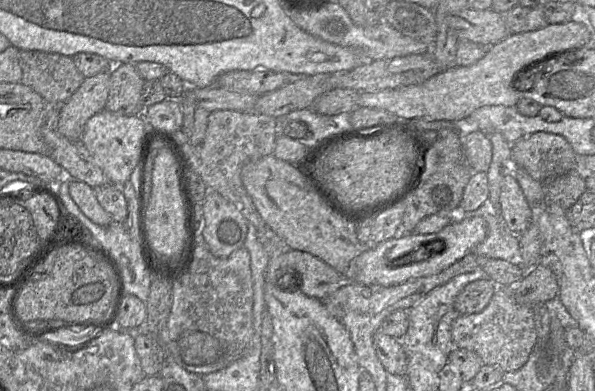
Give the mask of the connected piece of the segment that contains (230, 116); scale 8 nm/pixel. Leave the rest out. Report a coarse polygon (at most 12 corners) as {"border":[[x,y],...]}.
{"border":[[210,112],[204,140],[182,145],[209,191],[235,204],[269,257],[291,248],[242,180],[274,153],[276,118]]}

